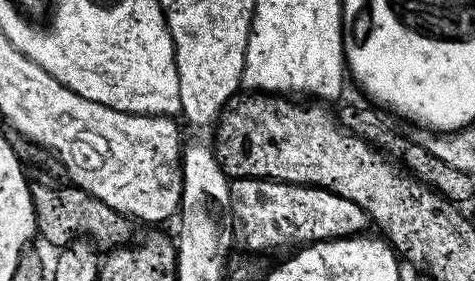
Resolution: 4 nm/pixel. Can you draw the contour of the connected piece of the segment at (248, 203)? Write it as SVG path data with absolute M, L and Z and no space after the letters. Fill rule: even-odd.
M279 180L230 181L230 214L237 243L251 253L266 252L269 248L282 248L285 244L305 246L319 240L336 240L363 231L368 224L365 212L323 188L310 188L306 184L285 184Z

